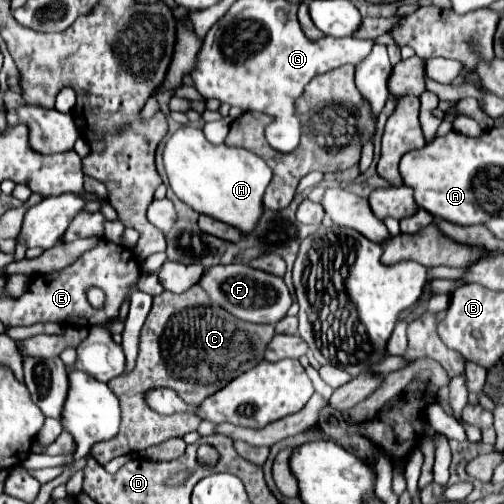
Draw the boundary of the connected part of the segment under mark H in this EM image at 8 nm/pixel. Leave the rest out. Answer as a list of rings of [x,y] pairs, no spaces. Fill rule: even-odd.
[[[182,125],[164,145],[164,169],[172,191],[180,201],[210,215],[218,221],[250,233],[262,213],[262,195],[272,179],[270,167],[252,151],[242,147],[228,147],[226,143],[214,145],[204,137],[202,129]]]

